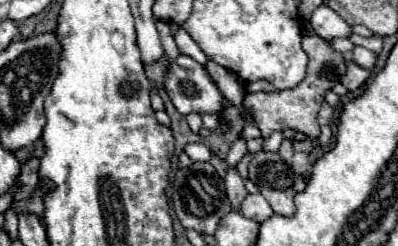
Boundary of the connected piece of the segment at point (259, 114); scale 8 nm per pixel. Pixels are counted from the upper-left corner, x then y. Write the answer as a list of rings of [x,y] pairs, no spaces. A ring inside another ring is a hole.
[[[317,35],[303,37],[303,51],[309,57],[309,65],[307,65],[305,79],[297,87],[277,91],[277,93],[247,93],[243,97],[241,117],[243,121],[257,125],[263,139],[267,139],[273,131],[283,131],[283,129],[301,131],[307,137],[319,137],[317,111],[321,107],[321,101],[325,99],[325,91],[331,89],[331,81],[337,81],[339,73],[345,71],[345,63],[343,63],[343,55],[331,49],[331,45]]]

